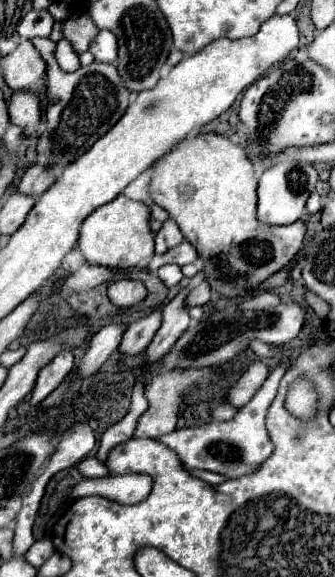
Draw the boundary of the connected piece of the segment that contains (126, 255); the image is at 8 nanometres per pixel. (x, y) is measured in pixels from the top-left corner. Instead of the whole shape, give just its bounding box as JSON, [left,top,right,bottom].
[78,194,154,268]

